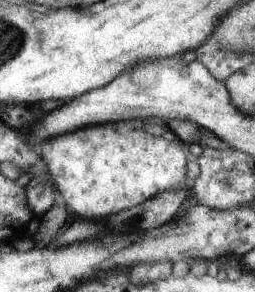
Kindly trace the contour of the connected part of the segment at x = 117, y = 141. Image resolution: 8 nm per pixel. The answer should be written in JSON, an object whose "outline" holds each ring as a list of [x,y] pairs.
{"outline":[[[143,119],[89,125],[75,132],[44,140],[37,146],[45,168],[63,197],[72,217],[106,220],[111,215],[137,206],[158,192],[190,182],[186,164],[191,160],[189,145],[173,132],[153,136],[143,130]]]}

